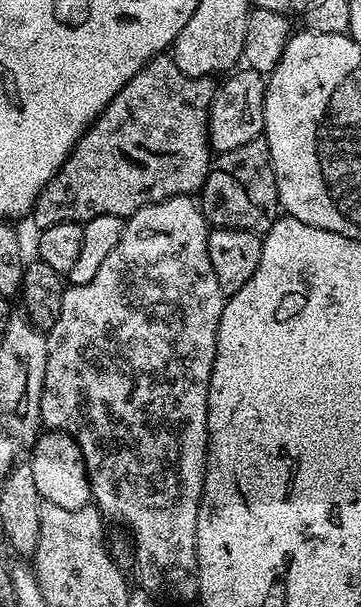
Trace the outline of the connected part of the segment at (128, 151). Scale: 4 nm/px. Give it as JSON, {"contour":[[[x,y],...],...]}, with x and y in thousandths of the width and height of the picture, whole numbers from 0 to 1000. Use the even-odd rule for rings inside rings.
{"contour":[[[460,87],[410,100],[404,110],[371,124],[360,137],[266,191],[150,295],[139,295],[139,301],[127,301],[122,313],[105,320],[83,353],[97,376],[114,379],[186,364],[230,367],[271,354],[327,354],[352,361],[407,338],[474,325],[551,320],[593,264],[593,247],[576,237],[576,185],[598,148],[598,137],[587,132],[584,125],[532,127],[496,117],[493,107]]]}

